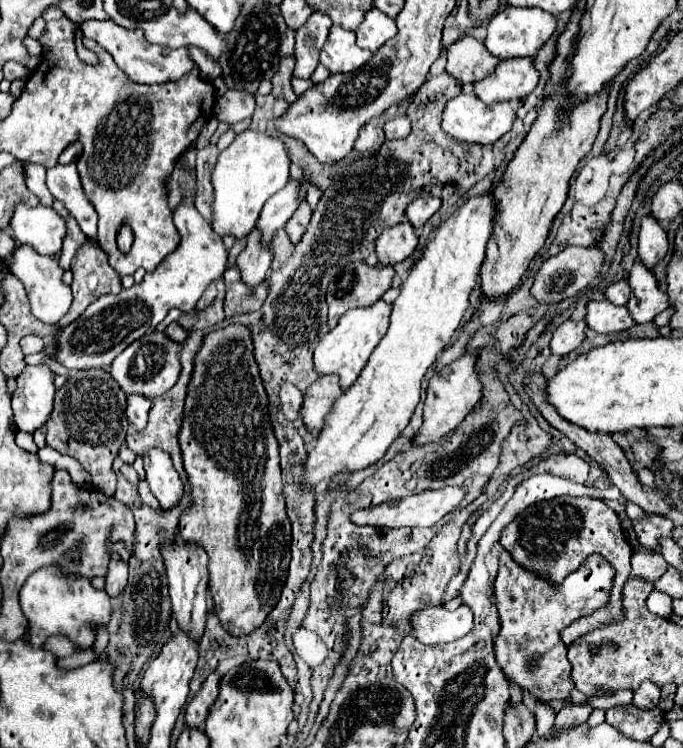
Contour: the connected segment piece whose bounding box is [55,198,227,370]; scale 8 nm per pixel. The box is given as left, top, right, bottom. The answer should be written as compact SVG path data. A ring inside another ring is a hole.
M183 198L179 206L173 210L173 222L181 234L181 244L177 246L175 252L171 252L155 272L147 274L141 284L133 284L129 290L121 290L117 296L115 294L105 294L97 298L77 320L73 320L69 326L61 328L57 334L57 350L55 350L55 360L65 366L67 370L91 370L91 368L103 368L111 366L113 358L123 352L133 340L143 336L149 330L155 330L155 326L167 316L171 308L179 308L183 312L191 312L205 292L207 284L221 278L225 268L227 268L227 250L223 246L223 240L219 234L213 232L211 224L199 216L199 212L193 206L191 198Z

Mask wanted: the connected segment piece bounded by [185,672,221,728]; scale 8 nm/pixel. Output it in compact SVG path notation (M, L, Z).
M213 672L203 682L201 690L195 694L195 698L185 708L185 726L187 728L203 728L203 722L207 720L209 706L215 702L219 692L219 672Z

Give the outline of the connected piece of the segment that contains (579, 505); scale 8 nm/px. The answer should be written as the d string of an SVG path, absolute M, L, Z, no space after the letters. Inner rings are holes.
M559 496L559 498L531 504L523 512L519 512L511 524L507 524L503 528L499 542L513 556L513 560L517 564L537 572L539 576L543 576L547 580L553 580L553 582L559 582L567 574L575 572L589 554L601 554L614 567L615 578L613 578L611 602L607 602L605 606L601 606L599 610L589 616L579 618L573 624L569 624L561 632L561 640L565 644L571 644L575 638L591 632L593 628L621 620L621 616L623 616L621 592L623 592L623 584L629 576L629 570L631 570L629 560L631 560L633 550L625 540L625 534L623 534L617 514L603 500L587 498L587 496L581 496L581 498Z

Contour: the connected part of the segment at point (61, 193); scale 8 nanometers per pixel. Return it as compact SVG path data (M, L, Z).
M73 162L49 168L49 190L55 200L61 200L65 204L67 212L77 220L81 232L87 238L95 238L97 236L95 210L91 208L91 204L87 204L87 198L83 196L79 174Z

